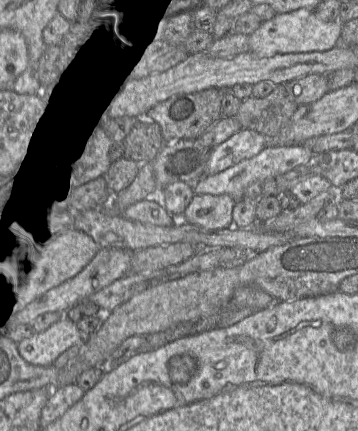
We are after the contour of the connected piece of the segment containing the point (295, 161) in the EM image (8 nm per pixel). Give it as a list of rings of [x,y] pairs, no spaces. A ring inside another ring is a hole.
[[[269,143],[260,153],[216,174],[205,175],[194,185],[194,194],[228,194],[235,200],[242,199],[245,189],[253,182],[284,174],[306,163],[313,152],[306,145],[282,146]]]

